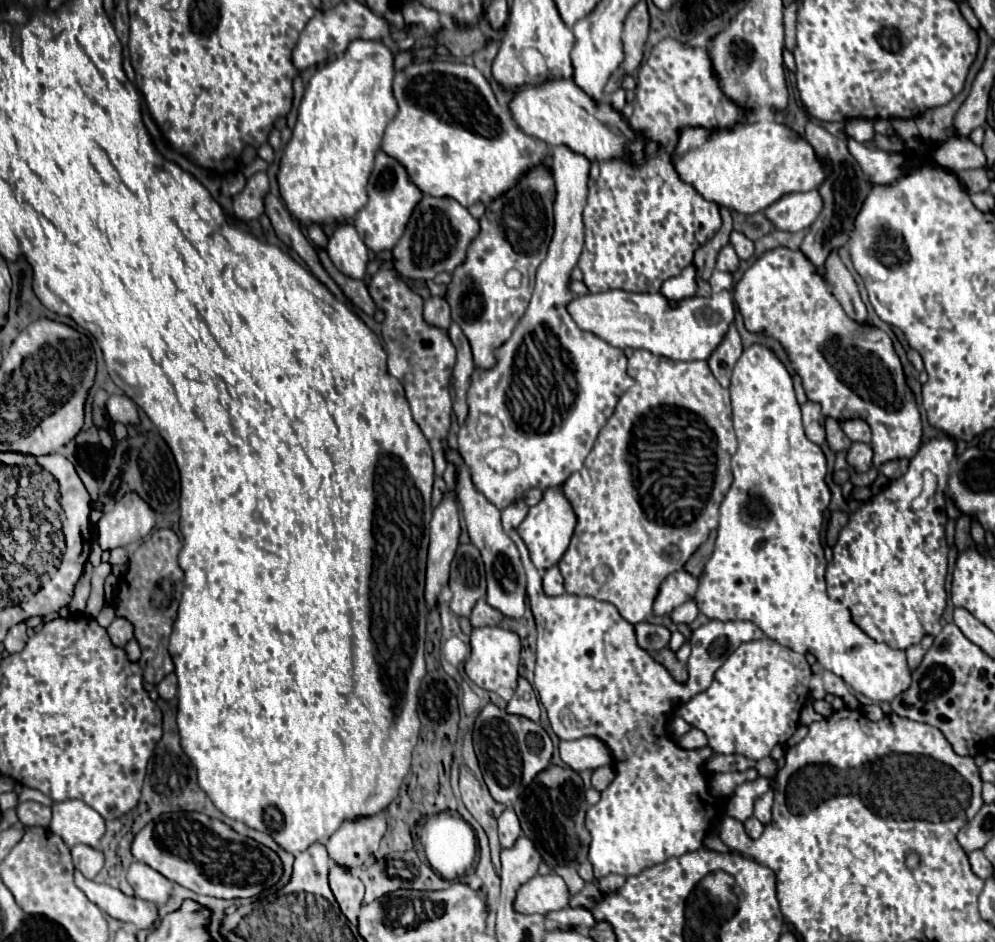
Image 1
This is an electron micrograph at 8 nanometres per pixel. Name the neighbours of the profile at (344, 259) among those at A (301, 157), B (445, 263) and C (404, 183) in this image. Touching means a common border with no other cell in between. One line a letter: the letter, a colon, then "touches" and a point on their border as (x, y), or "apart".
A: touches (343, 221)
B: apart
C: touches (360, 237)

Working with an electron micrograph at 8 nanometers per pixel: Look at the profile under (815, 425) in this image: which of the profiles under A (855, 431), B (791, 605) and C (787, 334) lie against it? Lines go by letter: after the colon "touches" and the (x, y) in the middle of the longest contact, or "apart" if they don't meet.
A: apart
B: touches (805, 432)
C: touches (819, 405)

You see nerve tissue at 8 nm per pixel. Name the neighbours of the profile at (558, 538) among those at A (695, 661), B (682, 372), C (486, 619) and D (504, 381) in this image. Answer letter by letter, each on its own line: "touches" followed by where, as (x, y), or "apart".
A: touches (522, 539)
B: touches (576, 522)
C: apart
D: touches (552, 485)

